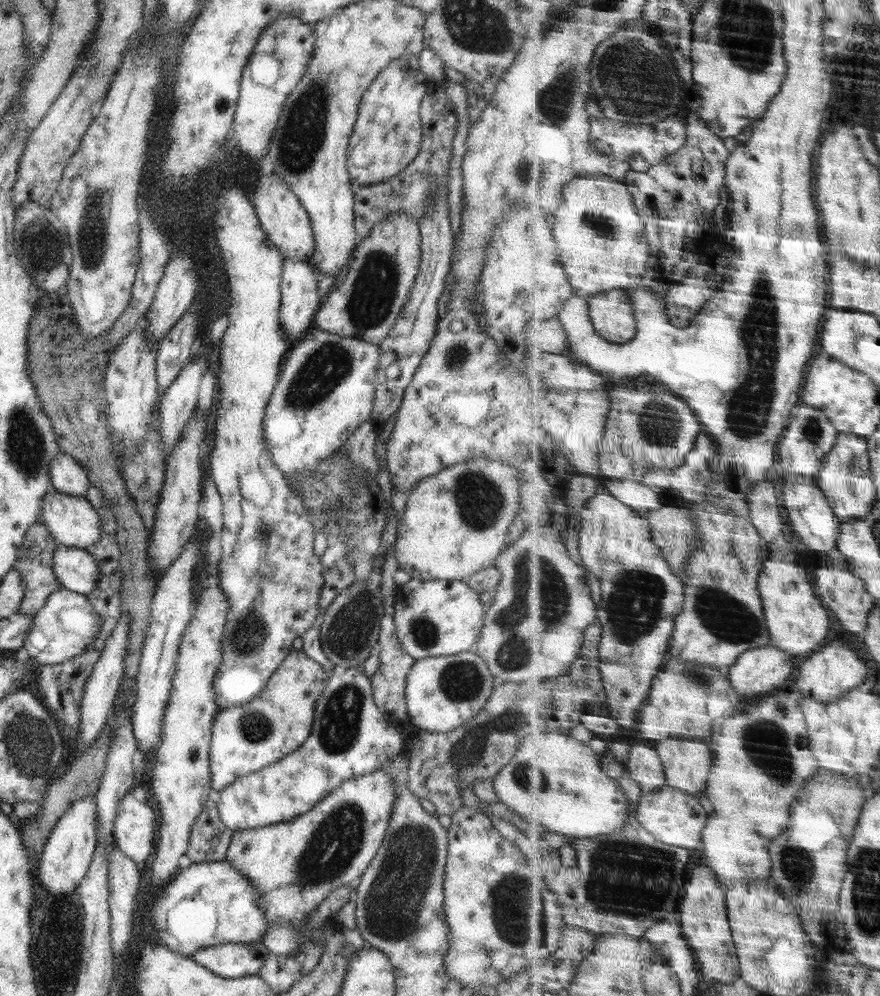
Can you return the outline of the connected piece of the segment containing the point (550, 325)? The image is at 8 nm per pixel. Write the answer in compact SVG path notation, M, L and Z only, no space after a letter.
M560 317L545 321L534 321L527 324L525 341L536 350L542 347L543 351L554 354L564 354L569 349L569 338L566 327Z

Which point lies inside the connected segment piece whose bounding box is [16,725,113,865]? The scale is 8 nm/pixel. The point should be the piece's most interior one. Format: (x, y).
(83, 778)

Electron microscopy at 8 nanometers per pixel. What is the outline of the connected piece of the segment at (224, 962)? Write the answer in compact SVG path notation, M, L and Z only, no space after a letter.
M263 941L251 944L224 942L203 947L188 957L222 978L239 978L256 976L270 954Z

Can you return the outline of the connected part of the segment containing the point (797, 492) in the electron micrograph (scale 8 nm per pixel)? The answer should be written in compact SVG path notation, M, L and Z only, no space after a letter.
M790 482L790 484L786 484L784 490L786 490L784 498L786 498L788 514L792 516L792 524L802 542L808 548L814 548L814 550L820 550L820 552L830 552L831 550L834 551L834 548L838 549L844 522L836 516L836 512L822 487L806 484L806 482L804 484L802 482Z

